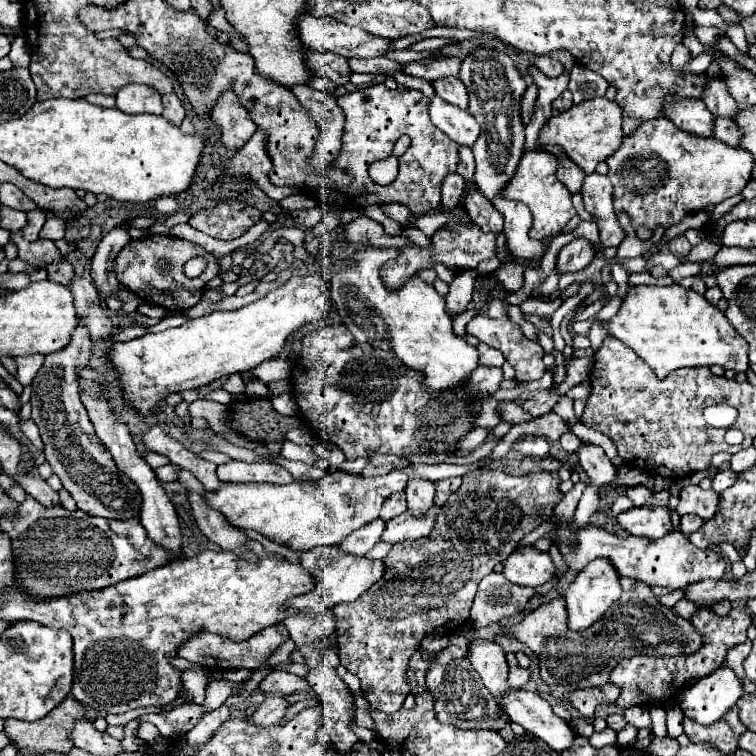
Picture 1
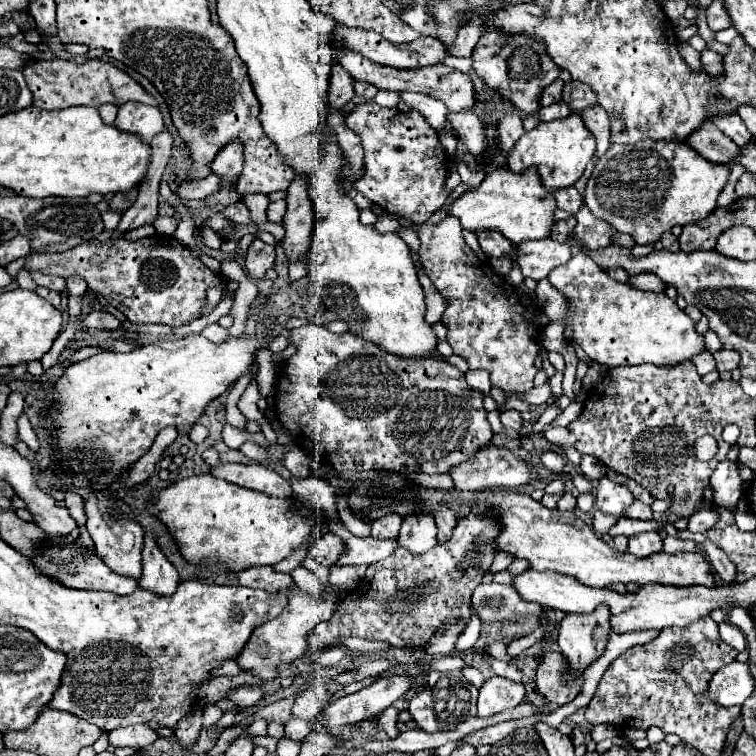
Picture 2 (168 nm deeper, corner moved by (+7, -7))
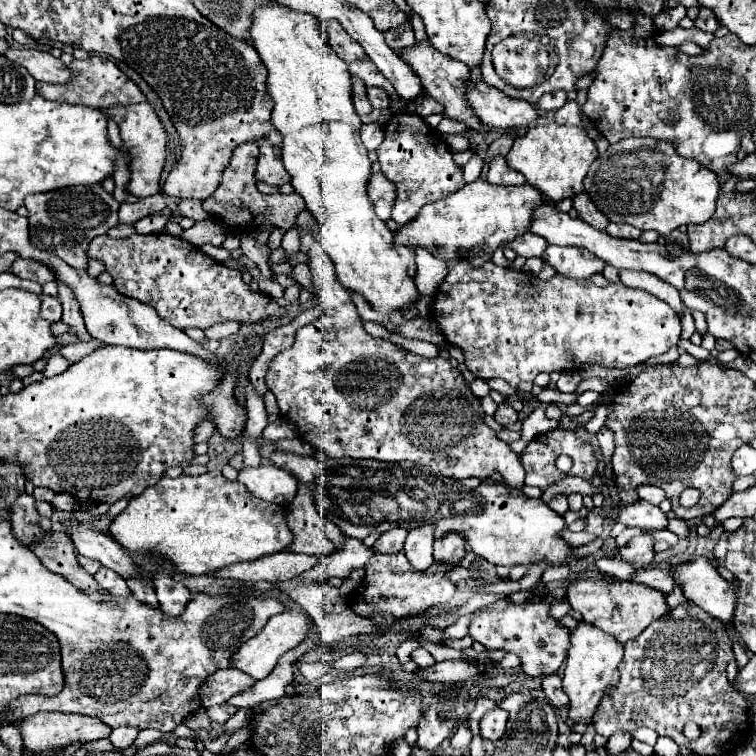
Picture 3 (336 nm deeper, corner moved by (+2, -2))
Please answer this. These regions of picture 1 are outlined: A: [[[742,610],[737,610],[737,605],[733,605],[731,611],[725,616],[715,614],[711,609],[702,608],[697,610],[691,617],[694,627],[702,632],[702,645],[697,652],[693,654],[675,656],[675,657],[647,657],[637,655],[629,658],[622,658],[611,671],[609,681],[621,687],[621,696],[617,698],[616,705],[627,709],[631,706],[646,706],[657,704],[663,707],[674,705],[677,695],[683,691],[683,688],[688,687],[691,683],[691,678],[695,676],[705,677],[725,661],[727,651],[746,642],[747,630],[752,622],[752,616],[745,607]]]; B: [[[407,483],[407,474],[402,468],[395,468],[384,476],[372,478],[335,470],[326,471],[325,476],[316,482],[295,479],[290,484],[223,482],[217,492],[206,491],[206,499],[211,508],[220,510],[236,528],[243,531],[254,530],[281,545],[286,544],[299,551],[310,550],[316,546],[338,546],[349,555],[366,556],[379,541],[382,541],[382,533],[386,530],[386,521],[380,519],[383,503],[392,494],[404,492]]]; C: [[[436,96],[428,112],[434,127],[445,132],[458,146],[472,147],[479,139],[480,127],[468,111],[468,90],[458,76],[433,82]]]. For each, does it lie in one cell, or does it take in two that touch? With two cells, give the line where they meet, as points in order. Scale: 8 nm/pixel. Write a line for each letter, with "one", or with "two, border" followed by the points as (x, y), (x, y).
A: one
B: two, border (379, 518), (377, 517), (351, 532), (338, 545)
C: two, border (436, 96), (439, 96), (448, 103), (467, 109)

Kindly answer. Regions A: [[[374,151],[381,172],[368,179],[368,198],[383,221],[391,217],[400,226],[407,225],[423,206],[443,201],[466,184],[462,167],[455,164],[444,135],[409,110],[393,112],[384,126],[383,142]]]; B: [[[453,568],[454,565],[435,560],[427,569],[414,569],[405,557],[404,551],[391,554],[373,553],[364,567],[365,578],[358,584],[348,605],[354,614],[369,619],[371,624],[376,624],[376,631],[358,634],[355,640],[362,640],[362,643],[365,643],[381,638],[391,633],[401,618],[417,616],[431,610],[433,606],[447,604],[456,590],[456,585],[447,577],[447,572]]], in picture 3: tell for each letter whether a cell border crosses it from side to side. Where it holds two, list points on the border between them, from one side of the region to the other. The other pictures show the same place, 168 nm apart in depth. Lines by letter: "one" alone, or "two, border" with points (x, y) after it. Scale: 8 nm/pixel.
A: two, border (380, 173), (395, 187), (395, 197), (390, 212), (391, 216)
B: one

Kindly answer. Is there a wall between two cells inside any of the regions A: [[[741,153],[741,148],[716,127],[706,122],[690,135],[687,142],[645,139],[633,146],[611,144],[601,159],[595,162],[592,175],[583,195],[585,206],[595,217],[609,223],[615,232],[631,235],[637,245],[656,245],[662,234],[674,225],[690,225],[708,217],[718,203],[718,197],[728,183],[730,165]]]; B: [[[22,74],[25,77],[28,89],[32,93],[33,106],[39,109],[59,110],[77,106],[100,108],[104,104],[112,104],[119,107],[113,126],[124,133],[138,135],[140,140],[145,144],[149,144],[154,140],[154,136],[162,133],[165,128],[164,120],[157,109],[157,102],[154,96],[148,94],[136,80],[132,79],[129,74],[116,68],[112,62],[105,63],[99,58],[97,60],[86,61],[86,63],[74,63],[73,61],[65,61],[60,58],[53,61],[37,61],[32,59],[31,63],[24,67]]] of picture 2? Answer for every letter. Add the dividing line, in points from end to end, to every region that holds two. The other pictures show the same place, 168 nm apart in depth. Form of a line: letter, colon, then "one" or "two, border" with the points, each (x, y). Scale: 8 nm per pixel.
A: two, border (686, 143), (710, 162), (729, 165)
B: two, border (156, 106), (132, 100), (124, 102), (119, 108)

